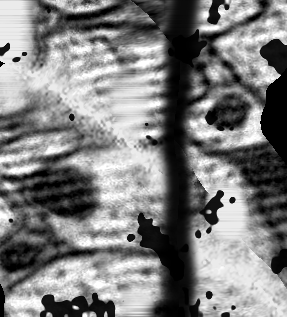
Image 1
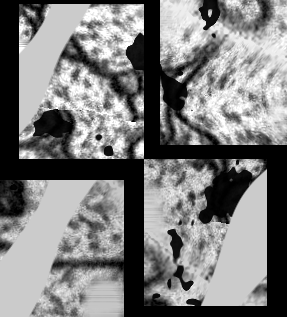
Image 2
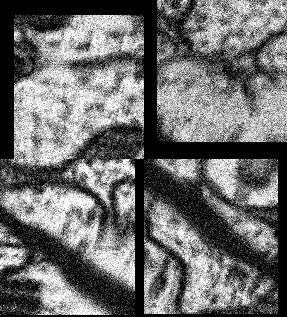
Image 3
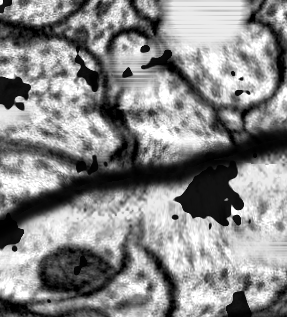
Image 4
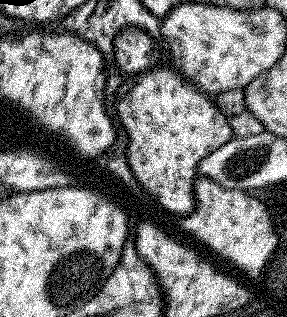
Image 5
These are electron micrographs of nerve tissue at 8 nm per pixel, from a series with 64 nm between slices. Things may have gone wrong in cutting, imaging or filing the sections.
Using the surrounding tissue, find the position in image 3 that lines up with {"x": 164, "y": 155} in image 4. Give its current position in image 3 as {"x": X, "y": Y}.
{"x": 180, "y": 135}

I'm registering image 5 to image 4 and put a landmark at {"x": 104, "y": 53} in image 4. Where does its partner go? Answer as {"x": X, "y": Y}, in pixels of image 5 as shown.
{"x": 112, "y": 44}

